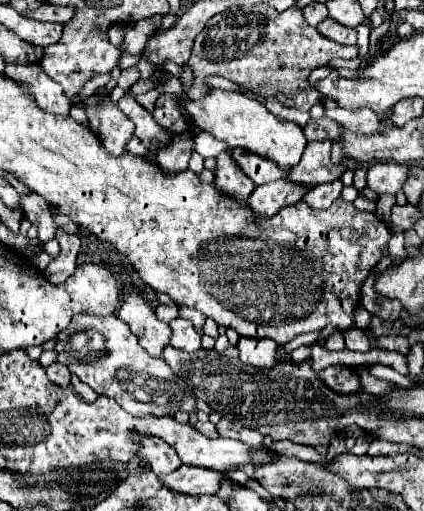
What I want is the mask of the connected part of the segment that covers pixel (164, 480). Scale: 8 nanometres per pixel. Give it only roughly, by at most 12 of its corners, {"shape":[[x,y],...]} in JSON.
{"shape":[[180,465],[158,479],[174,493],[212,495],[222,475]]}

